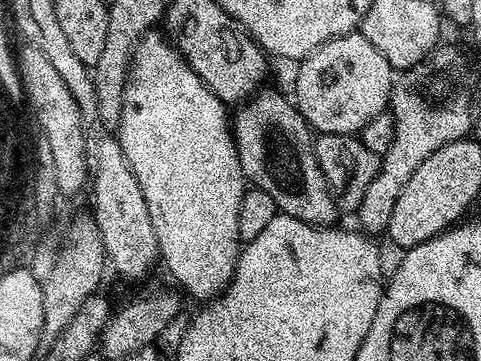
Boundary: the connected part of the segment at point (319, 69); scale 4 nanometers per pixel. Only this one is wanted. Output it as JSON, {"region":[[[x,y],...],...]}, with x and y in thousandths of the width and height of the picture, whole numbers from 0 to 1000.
{"region":[[[748,86],[674,116],[617,191],[620,216],[611,224],[609,266],[636,343],[661,368],[751,371],[753,355],[773,341],[782,319],[805,310],[811,263],[823,233],[823,194],[807,175],[807,163],[798,163],[798,152],[790,152],[790,141],[782,141],[782,130],[773,130],[773,119],[765,119],[765,108]]]}

